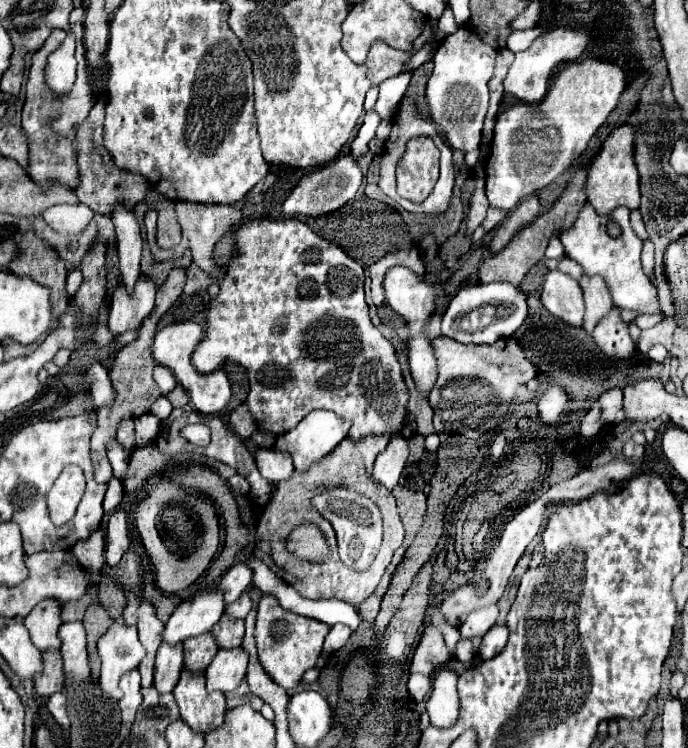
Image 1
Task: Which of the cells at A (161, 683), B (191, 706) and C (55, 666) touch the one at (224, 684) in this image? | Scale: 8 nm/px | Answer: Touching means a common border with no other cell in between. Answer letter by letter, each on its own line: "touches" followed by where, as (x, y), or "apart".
A: apart
B: touches (208, 689)
C: apart

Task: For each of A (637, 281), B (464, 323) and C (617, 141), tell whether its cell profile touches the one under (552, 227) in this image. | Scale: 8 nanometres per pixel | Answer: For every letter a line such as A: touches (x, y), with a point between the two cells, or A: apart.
A: touches (575, 218)
B: touches (497, 281)
C: touches (586, 180)

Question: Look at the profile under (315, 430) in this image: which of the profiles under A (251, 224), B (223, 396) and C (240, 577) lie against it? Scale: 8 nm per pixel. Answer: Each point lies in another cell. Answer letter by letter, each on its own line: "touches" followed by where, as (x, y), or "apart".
A: touches (321, 409)
B: apart
C: apart

